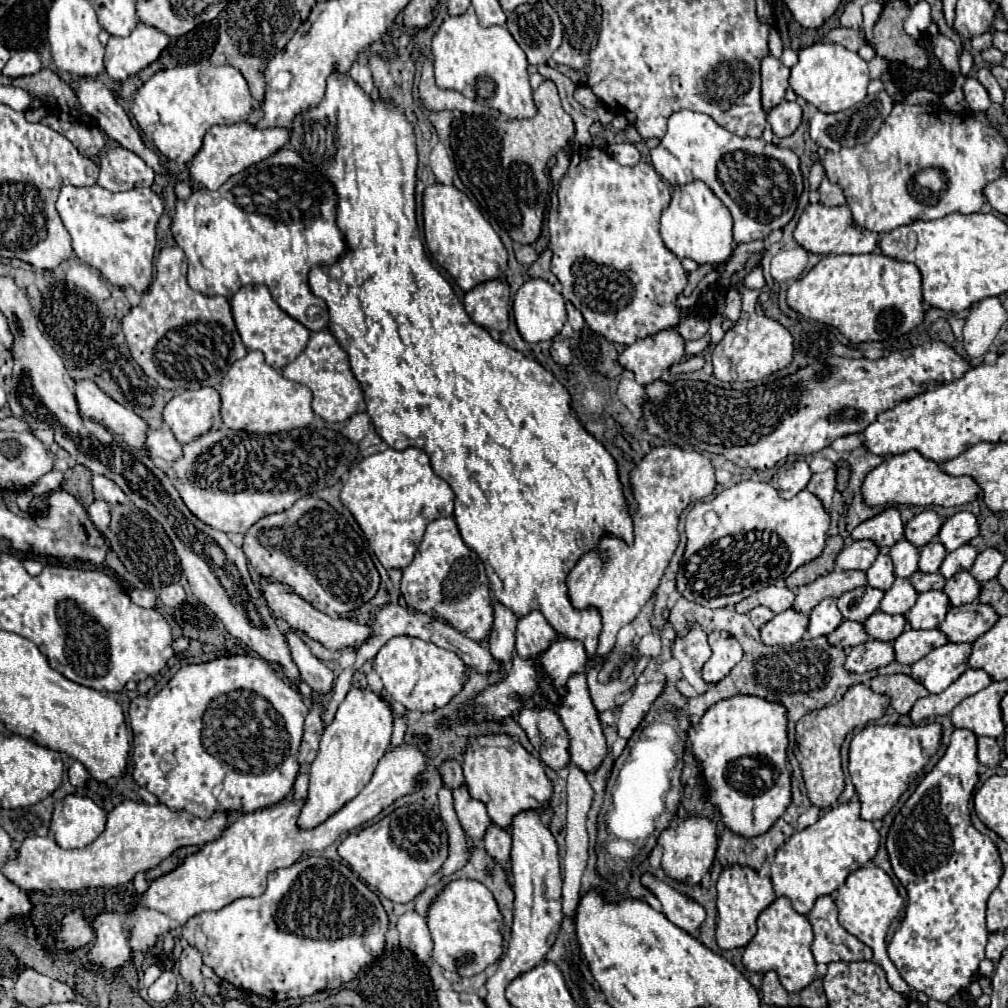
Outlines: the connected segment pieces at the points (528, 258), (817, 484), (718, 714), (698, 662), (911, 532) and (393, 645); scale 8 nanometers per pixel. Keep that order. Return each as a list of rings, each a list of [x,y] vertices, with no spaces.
[[[522,245],[522,247],[516,251],[516,261],[522,263],[522,265],[532,265],[536,259],[538,259],[538,253],[534,251],[532,245]]]
[[[828,469],[824,473],[814,473],[808,483],[808,491],[818,495],[820,501],[828,509],[832,505],[832,495],[836,491],[836,469]]]
[[[734,695],[712,705],[700,723],[688,729],[688,745],[694,757],[702,763],[710,785],[710,799],[718,807],[722,821],[742,837],[756,837],[766,833],[786,811],[792,801],[788,763],[788,717],[786,707],[756,695]]]
[[[694,623],[690,631],[672,643],[672,655],[682,663],[682,675],[696,689],[696,693],[702,695],[712,687],[712,683],[706,683],[702,679],[702,667],[710,659],[710,647],[708,637],[700,625]]]
[[[932,509],[922,511],[912,521],[906,523],[906,531],[904,531],[906,535],[904,537],[914,545],[924,547],[926,543],[930,543],[938,535],[940,525],[942,525],[942,521],[940,521],[936,511],[932,511]]]
[[[394,637],[390,639],[374,657],[374,671],[384,683],[388,697],[406,709],[430,713],[444,707],[464,685],[466,665],[462,659],[446,649],[436,647],[434,643],[414,639],[414,637]]]

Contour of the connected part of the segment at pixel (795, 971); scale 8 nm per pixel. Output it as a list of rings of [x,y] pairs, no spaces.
[[[778,897],[772,905],[768,905],[758,921],[758,931],[754,939],[746,945],[746,951],[742,955],[742,963],[748,971],[766,973],[776,971],[780,977],[780,983],[788,993],[796,993],[798,989],[804,989],[814,977],[816,977],[816,961],[812,957],[810,945],[812,945],[812,927],[810,921],[796,913],[786,897]]]

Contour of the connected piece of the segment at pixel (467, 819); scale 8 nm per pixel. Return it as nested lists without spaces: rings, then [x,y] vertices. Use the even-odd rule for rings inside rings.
[[[460,785],[452,791],[454,795],[454,809],[462,823],[462,829],[466,831],[468,839],[482,839],[482,833],[486,833],[490,825],[490,817],[486,813],[486,805],[478,799],[472,799],[468,793],[468,785]]]

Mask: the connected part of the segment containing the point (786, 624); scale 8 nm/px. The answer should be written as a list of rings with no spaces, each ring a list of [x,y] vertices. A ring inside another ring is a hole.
[[[786,609],[774,615],[762,629],[762,641],[766,645],[792,645],[806,635],[808,615],[796,609]]]

